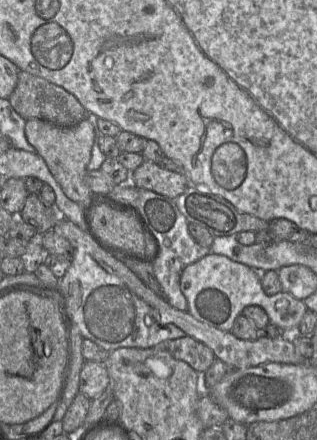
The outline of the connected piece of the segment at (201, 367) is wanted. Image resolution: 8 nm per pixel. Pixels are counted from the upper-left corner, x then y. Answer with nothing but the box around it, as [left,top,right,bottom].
[154,335,216,372]

